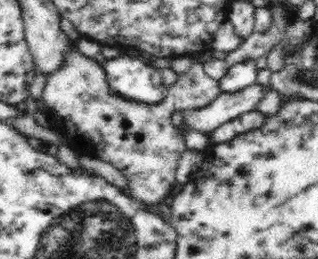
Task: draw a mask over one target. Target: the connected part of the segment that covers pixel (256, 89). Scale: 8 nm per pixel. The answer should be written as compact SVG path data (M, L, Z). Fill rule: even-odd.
M258 83L244 88L236 93L220 94L209 106L192 110L184 117L186 130L196 130L209 134L222 124L238 118L246 112L256 110L257 104L272 87L263 87Z

